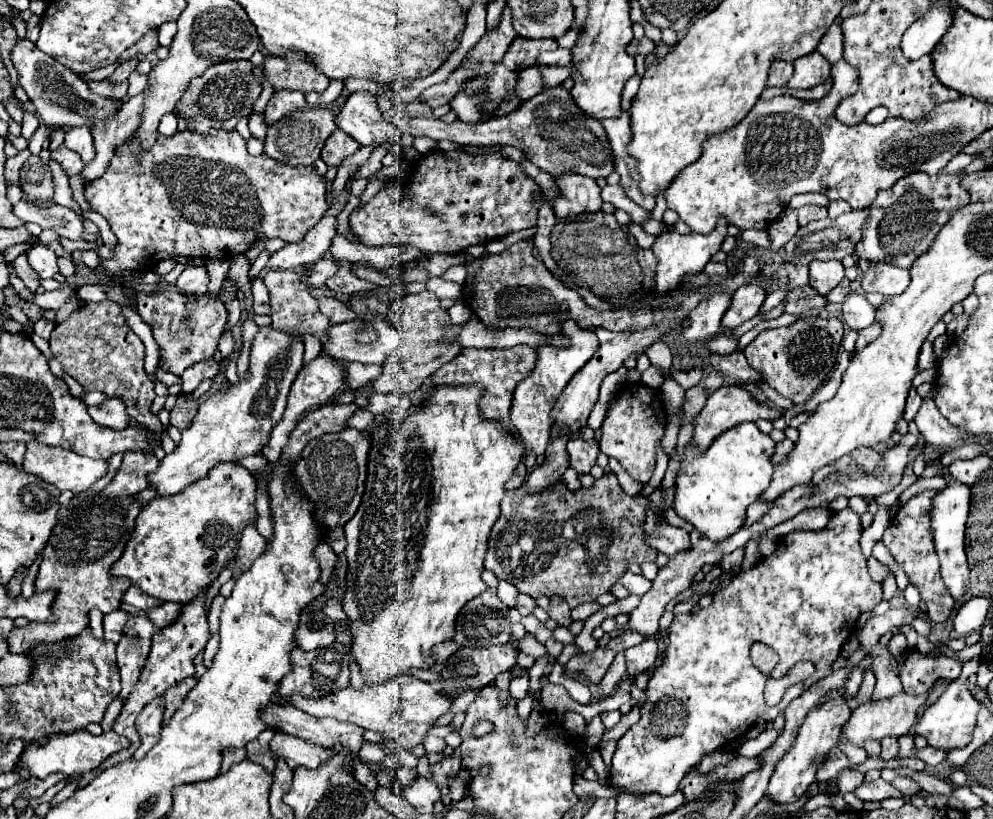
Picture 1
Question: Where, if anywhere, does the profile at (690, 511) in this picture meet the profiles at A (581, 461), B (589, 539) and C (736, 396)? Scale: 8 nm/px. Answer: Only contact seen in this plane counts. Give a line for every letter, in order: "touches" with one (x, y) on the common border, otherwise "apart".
A: apart
B: apart
C: touches (718, 436)

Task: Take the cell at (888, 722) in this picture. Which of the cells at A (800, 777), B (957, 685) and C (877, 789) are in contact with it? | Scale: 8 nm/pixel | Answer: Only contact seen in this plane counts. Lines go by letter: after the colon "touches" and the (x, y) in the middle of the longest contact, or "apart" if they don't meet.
A: touches (845, 722)
B: touches (914, 723)
C: apart

